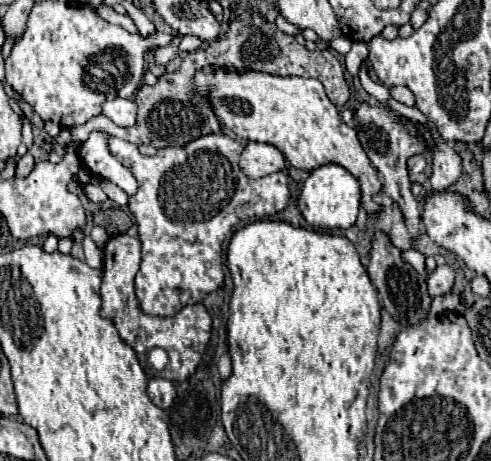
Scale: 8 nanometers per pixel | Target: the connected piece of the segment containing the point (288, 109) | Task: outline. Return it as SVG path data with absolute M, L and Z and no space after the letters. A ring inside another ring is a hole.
M207 66L207 68L203 68L195 74L195 90L209 98L209 102L215 108L215 114L219 116L221 124L227 130L235 132L239 138L265 142L265 144L275 146L285 156L285 160L291 166L299 168L299 170L309 172L309 170L315 170L319 166L325 166L325 164L343 166L345 170L349 170L355 176L355 180L361 186L361 208L369 216L375 216L381 210L381 206L373 200L375 194L381 194L381 186L383 186L381 178L379 178L379 172L373 168L371 160L367 158L367 154L365 154L365 150L359 142L357 130L347 126L341 120L339 110L327 98L325 90L323 90L323 84L319 80L315 80L315 78L297 78L297 76L281 78L281 76L271 76L271 74L263 74L263 72L243 72L243 74L239 74L239 72L231 72L227 68Z

